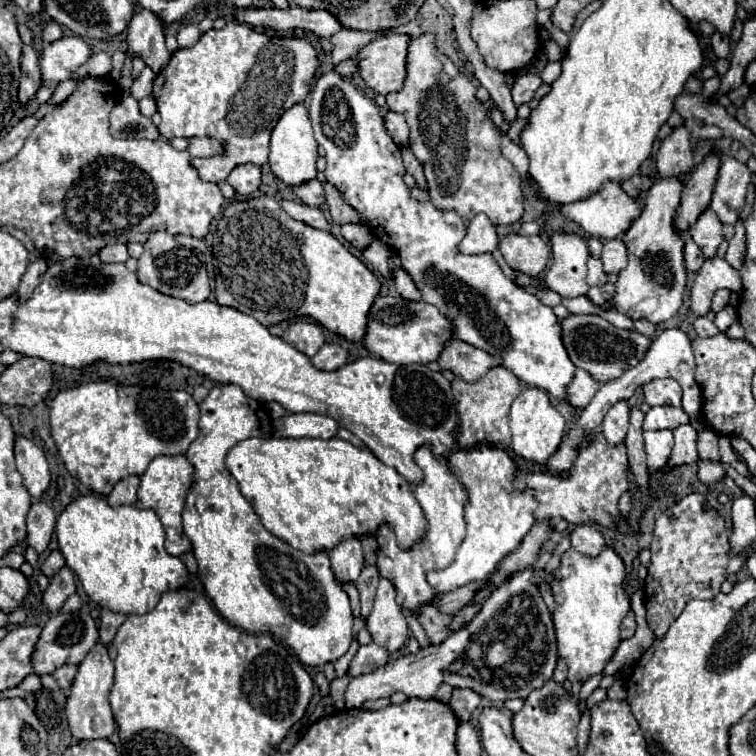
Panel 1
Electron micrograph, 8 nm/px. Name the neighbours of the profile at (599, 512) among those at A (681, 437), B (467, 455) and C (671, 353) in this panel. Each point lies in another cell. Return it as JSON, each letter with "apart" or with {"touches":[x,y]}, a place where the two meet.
{"A":"apart","B":{"touches":[525,492]},"C":{"touches":[569,470]}}

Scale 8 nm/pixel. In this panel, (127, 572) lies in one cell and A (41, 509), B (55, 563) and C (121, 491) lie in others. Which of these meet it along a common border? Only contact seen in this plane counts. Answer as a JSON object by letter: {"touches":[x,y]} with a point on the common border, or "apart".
{"A":{"touches":[55,523]},"B":{"touches":[62,556]},"C":{"touches":[118,505]}}

